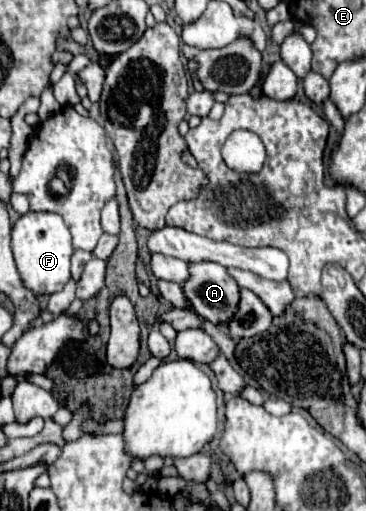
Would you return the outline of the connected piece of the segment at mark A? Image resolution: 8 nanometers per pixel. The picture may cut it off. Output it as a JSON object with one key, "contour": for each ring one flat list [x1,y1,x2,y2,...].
{"contour":[[214,261,188,263,188,267,190,279,182,283,188,303,200,317,208,319,214,325,224,325,228,319,232,319,238,307,238,285,234,279,230,279,226,267]]}

